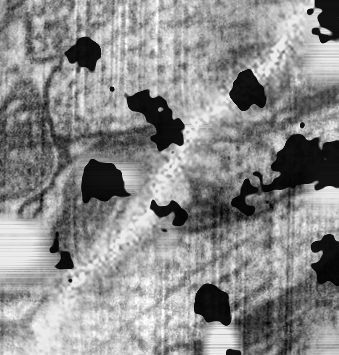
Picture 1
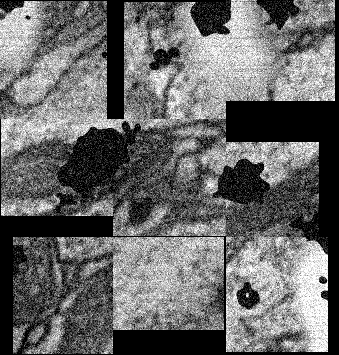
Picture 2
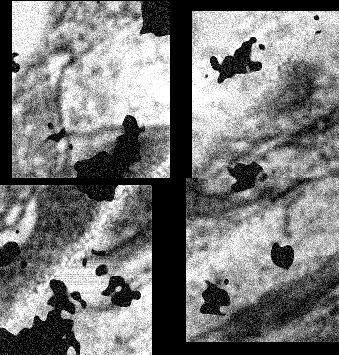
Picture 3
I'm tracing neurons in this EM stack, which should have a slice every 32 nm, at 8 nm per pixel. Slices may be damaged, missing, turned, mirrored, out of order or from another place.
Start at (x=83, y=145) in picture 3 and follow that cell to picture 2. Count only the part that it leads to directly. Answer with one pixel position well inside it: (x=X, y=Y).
(x=70, y=270)

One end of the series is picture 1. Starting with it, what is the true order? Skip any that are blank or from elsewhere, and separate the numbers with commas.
1, 2, 3

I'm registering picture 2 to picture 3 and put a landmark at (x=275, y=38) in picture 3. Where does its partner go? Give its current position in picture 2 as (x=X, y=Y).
(x=19, y=131)

